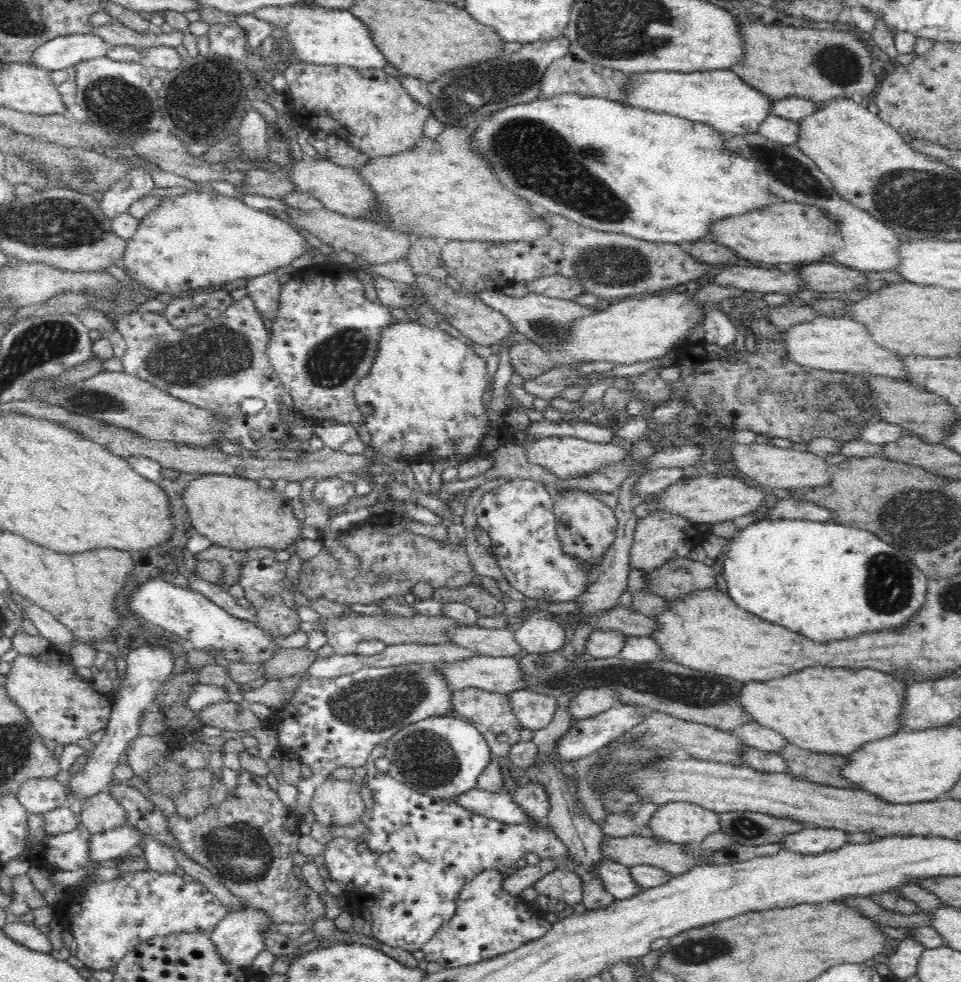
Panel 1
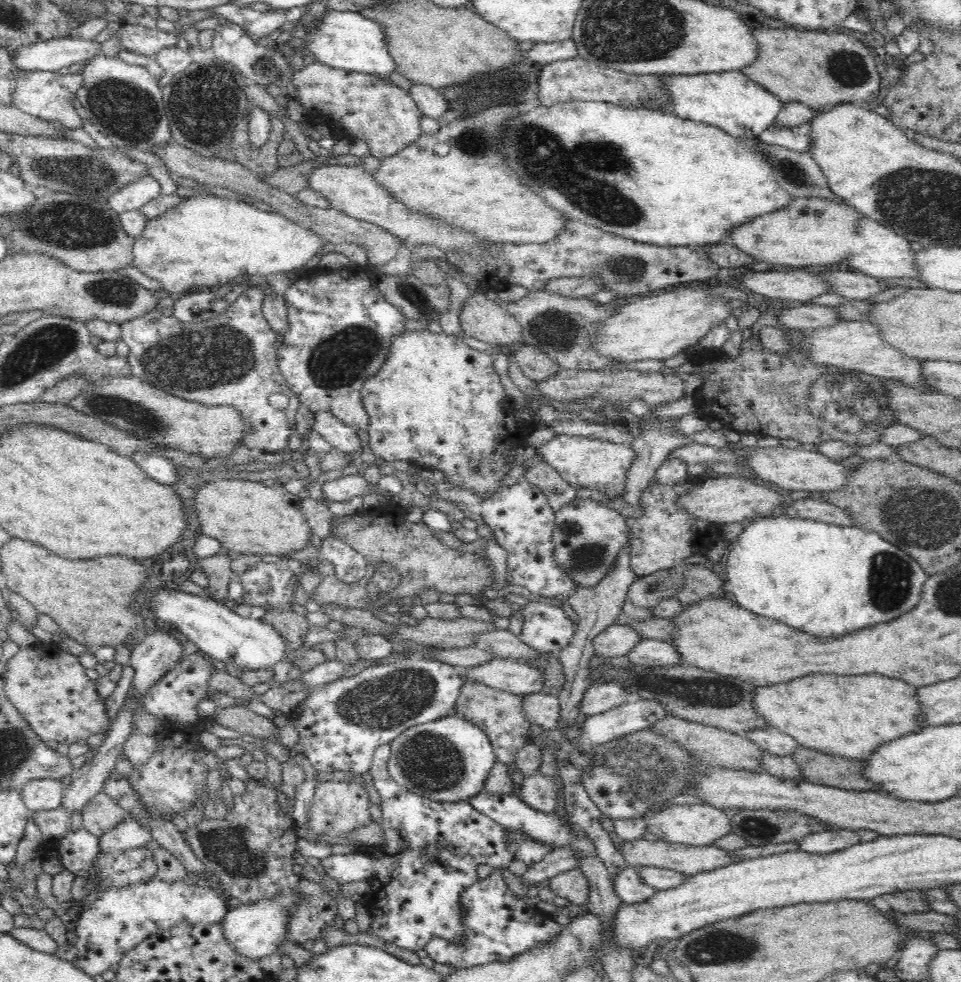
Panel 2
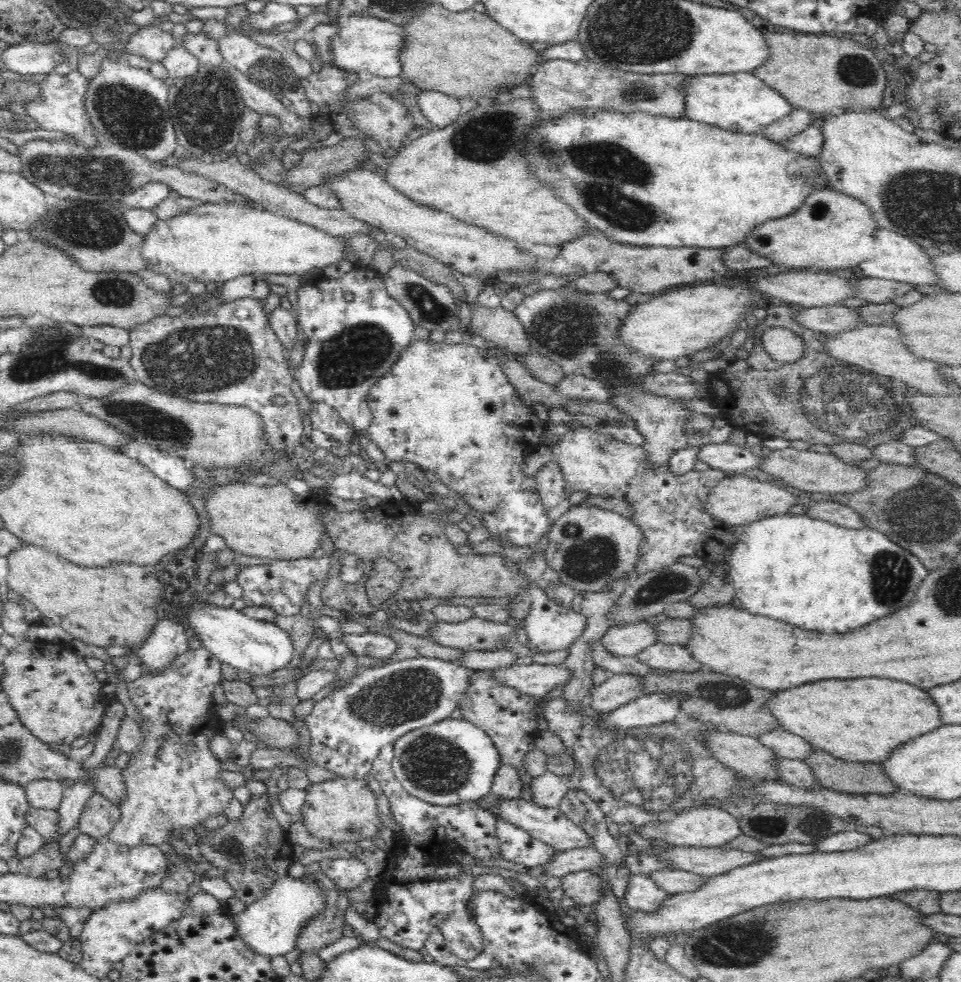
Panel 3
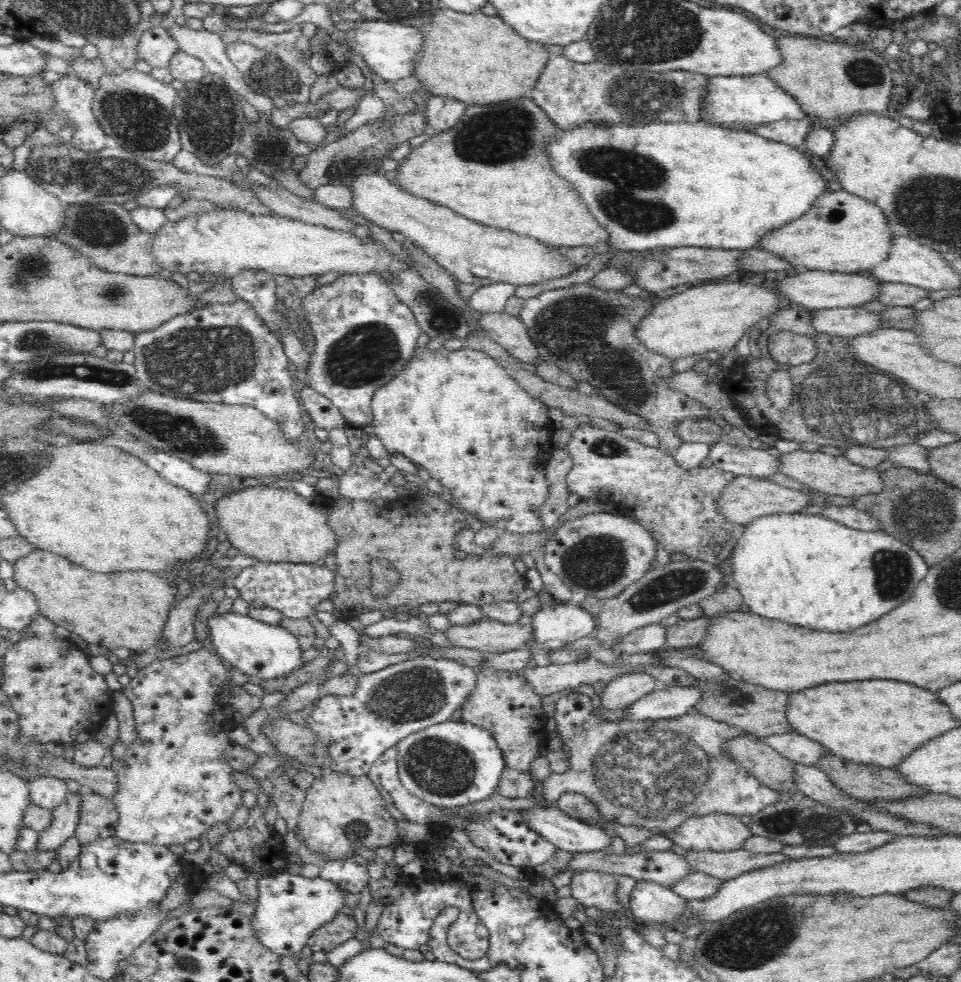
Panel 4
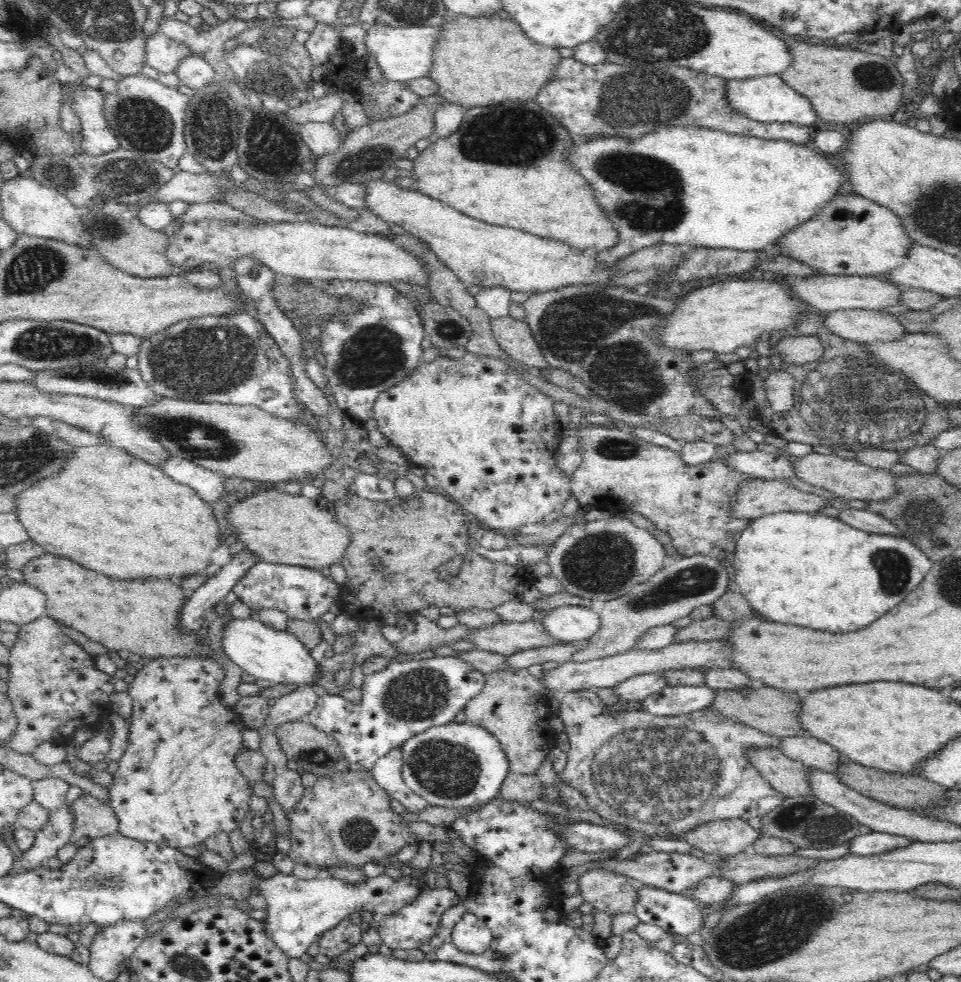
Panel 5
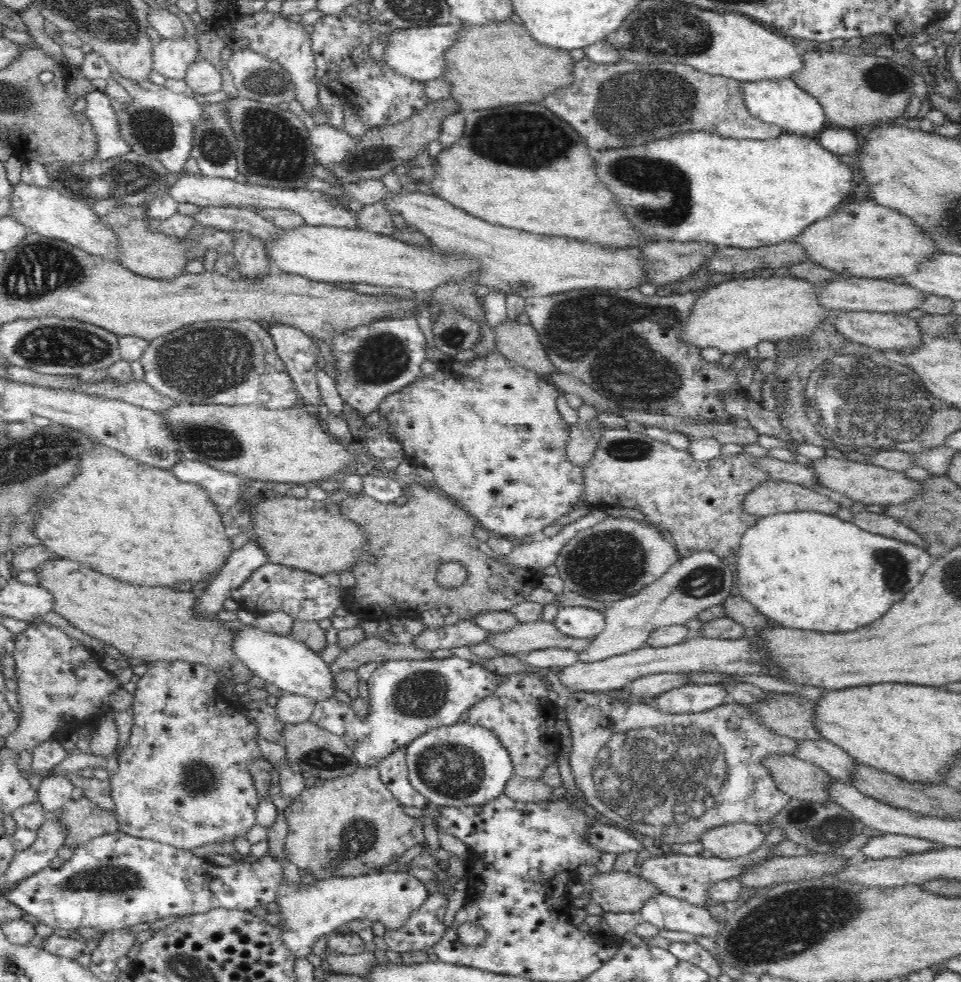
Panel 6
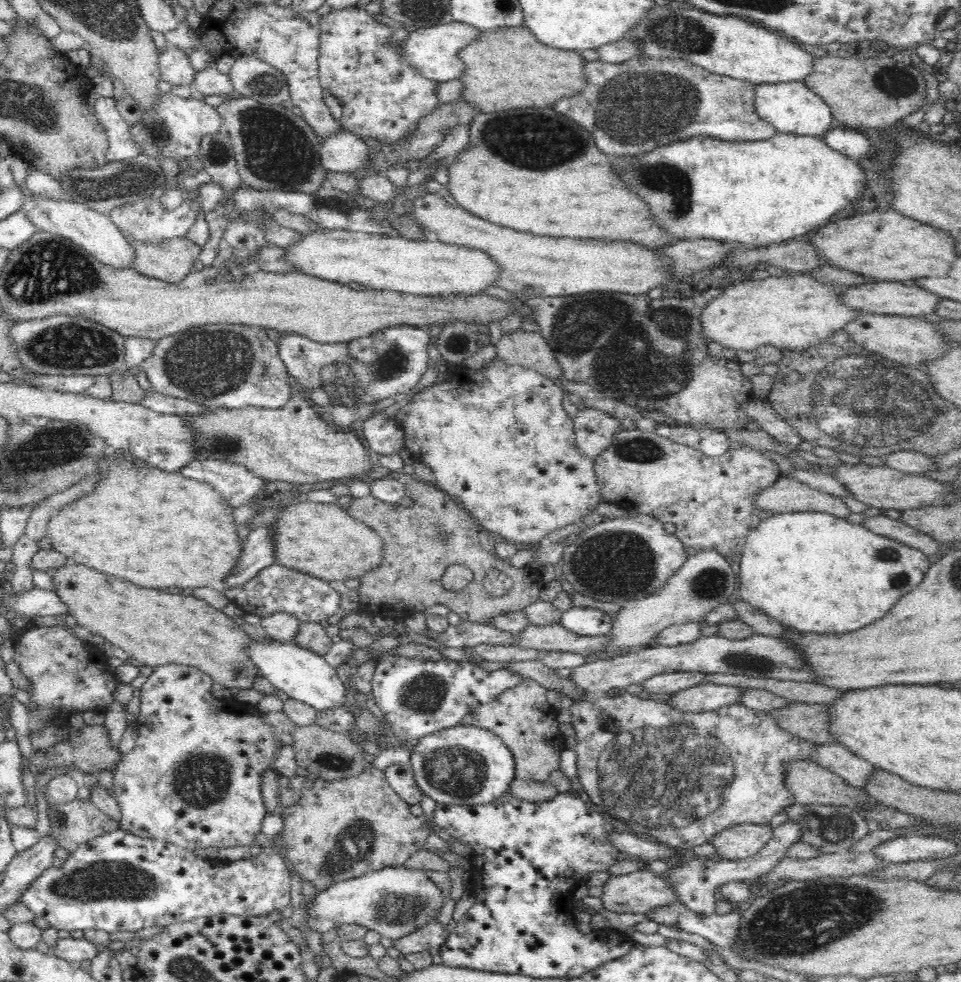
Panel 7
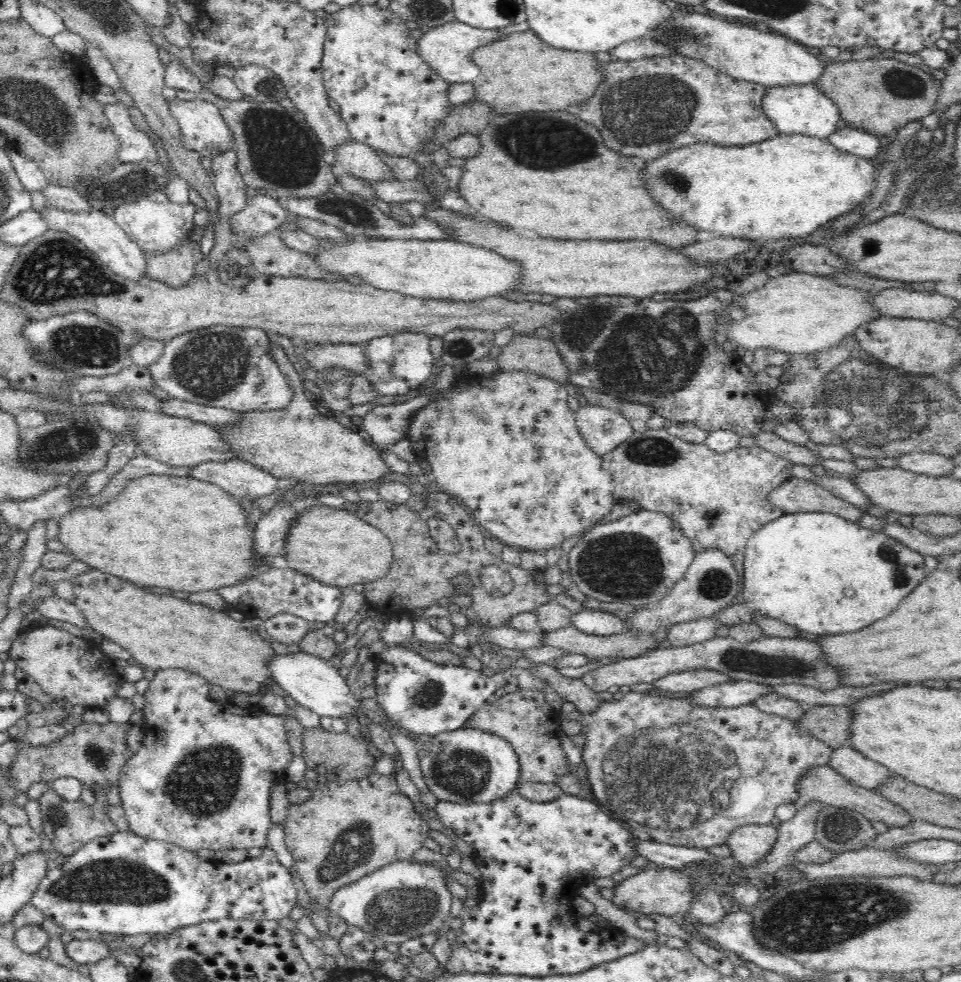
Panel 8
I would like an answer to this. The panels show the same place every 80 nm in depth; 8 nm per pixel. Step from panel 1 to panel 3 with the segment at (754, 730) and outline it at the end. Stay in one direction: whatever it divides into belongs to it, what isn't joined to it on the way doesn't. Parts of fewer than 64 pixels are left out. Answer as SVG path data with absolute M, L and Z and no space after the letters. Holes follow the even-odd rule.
M784 729L768 732L757 738L782 759L806 761L813 756L812 752L817 750L812 743L800 735Z

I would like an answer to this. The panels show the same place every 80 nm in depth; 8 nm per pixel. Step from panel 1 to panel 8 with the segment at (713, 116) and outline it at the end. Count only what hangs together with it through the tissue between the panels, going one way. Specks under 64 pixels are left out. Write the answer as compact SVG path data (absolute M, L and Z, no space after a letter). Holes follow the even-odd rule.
M816 85L770 87L762 100L762 105L764 113L776 123L781 135L804 134L827 140L837 132L838 124L842 122L842 114L836 101Z

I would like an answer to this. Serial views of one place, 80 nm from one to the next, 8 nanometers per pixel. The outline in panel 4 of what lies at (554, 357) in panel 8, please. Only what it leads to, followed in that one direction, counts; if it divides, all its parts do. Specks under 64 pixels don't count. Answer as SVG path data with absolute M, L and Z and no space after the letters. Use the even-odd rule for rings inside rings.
M506 312L498 314L482 313L484 331L499 345L502 345L512 357L536 365L540 362L540 353L536 343L530 338L524 321L518 316Z

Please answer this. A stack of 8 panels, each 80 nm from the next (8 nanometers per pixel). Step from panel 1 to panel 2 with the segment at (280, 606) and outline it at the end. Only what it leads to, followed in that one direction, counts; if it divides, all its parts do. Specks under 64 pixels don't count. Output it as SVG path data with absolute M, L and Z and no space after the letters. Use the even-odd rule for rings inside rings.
M266 607L267 616L262 618L261 621L278 630L280 634L284 635L284 639L288 642L289 649L303 650L304 640L311 630L310 622L306 616L300 614L280 612L278 610Z

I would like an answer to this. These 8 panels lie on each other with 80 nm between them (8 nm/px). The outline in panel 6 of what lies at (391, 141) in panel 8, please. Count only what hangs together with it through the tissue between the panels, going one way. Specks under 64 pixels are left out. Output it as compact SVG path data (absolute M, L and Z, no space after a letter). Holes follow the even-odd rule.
M352 9L340 14L322 16L315 23L312 36L318 84L330 88L336 96L346 98L350 108L356 112L355 116L360 118L360 122L362 122L362 126L366 128L366 131L376 131L377 128L393 126L394 124L408 121L432 101L428 97L428 93L426 93L426 83L416 78L411 78L411 76L398 75L395 68L389 66L387 60L384 60L384 58L376 60L370 54L370 46L381 38L381 34L378 30L372 28L372 21L367 17L356 14Z

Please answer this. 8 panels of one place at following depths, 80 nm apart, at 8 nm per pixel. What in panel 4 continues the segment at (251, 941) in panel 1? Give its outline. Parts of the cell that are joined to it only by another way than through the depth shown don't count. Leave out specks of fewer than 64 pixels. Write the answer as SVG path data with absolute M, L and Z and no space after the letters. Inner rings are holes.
M278 871L262 877L257 889L259 896L250 921L256 927L260 941L268 949L284 957L296 957L300 950L308 946L312 934L320 926L334 922L348 904L346 889L334 881L316 875L302 876Z

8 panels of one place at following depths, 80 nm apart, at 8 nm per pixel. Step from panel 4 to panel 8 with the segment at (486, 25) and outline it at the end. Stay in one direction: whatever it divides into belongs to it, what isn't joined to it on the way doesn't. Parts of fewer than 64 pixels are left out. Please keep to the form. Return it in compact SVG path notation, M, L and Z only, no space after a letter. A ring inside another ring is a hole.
M530 28L511 29L502 40L480 46L472 54L482 76L474 82L476 99L492 106L494 114L566 111L590 100L598 86L607 82L601 63L593 53L554 48L543 42Z

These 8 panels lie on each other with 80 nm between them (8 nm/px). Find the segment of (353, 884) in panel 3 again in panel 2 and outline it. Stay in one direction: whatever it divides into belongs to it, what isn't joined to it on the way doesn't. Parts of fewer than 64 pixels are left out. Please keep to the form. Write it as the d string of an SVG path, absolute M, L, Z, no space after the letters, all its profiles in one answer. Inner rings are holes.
M384 744L376 748L374 759L370 766L372 784L380 794L380 808L382 820L380 825L386 831L386 846L376 846L366 851L350 852L348 854L332 854L321 859L328 876L337 880L339 884L366 880L370 884L370 891L366 894L367 907L373 915L370 931L384 940L411 951L425 948L425 944L432 937L440 937L449 944L468 944L468 927L463 924L462 892L470 888L476 880L476 866L487 864L496 868L508 868L514 860L505 844L507 829L492 820L488 815L476 809L470 801L434 802L423 796L418 796L406 790L397 783L388 770L391 760L391 745Z

